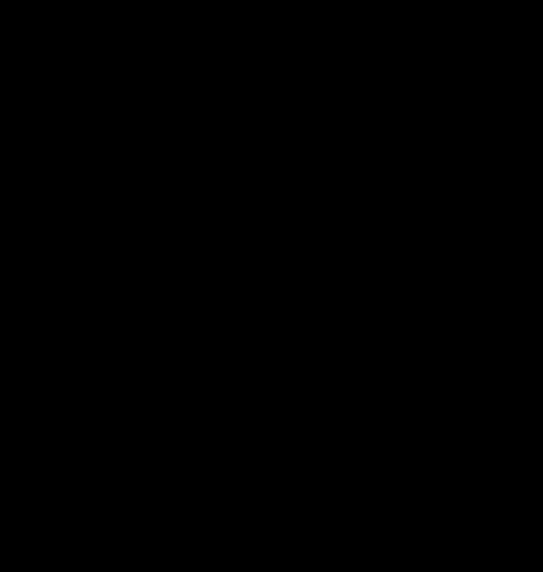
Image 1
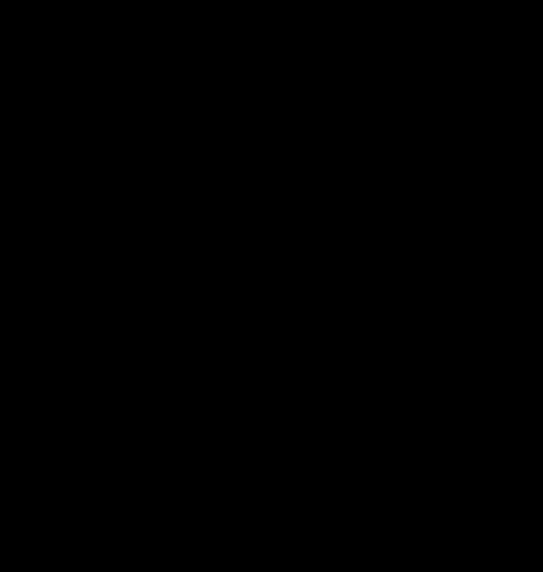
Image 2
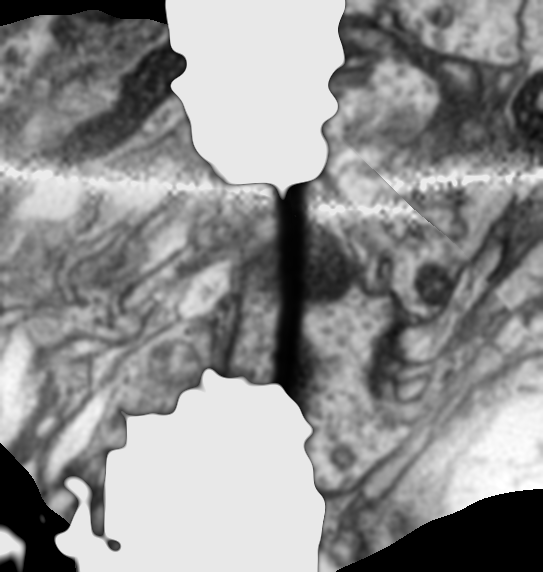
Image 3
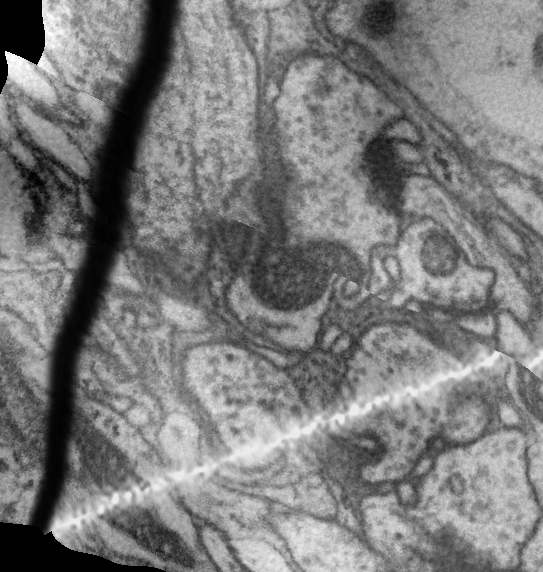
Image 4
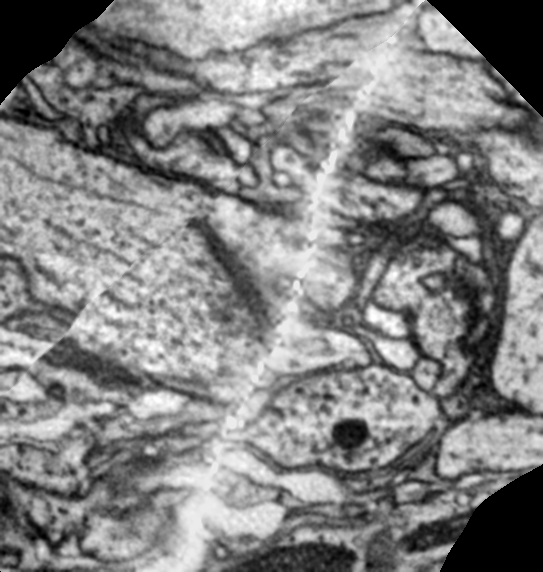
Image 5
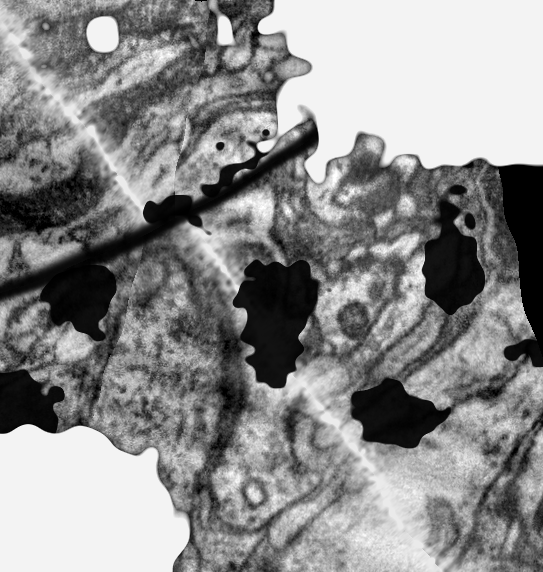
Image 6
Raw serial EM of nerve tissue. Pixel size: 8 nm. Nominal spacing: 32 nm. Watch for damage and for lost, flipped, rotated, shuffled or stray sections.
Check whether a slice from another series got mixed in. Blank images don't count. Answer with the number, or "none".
none

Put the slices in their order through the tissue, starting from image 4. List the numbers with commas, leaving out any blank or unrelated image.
4, 3, 6, 5

